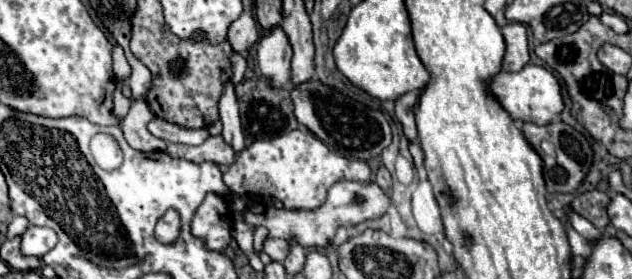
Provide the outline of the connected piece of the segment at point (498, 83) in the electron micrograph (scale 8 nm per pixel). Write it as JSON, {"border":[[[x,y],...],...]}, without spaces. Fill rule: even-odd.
{"border":[[[525,65],[517,73],[499,71],[497,75],[493,75],[489,79],[489,93],[499,101],[499,105],[513,119],[529,121],[529,123],[535,123],[535,125],[549,123],[563,109],[563,97],[561,97],[561,89],[559,89],[557,79],[553,77],[551,71],[547,71],[545,67],[537,67],[537,65]]]}

